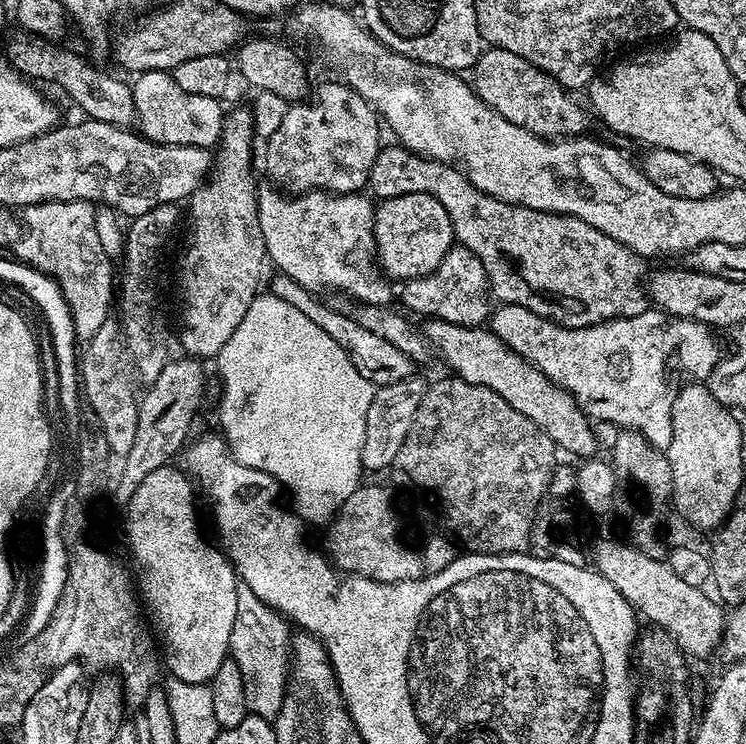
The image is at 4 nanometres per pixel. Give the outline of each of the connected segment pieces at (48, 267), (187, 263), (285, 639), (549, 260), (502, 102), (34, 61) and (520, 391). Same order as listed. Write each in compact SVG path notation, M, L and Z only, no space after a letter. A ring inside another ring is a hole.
M43 200L40 204L29 204L23 209L22 231L14 245L16 260L56 280L70 306L76 339L80 342L92 340L94 334L98 334L98 330L102 330L102 326L109 323L108 311L111 308L113 311L114 308L114 272L112 276L114 260L106 254L106 250L102 248L102 242L98 240L96 214L97 209L86 200L74 202Z
M236 108L227 113L220 134L220 142L210 164L210 175L192 193L186 224L192 227L192 244L180 256L180 344L192 358L215 358L222 346L230 342L230 334L238 330L238 322L246 318L250 302L261 291L260 275L266 265L264 239L260 225L260 207L256 201L258 183L252 173L252 140L254 141L253 113Z
M237 583L236 597L238 598L238 610L234 614L234 630L230 634L230 658L236 663L242 674L242 686L246 686L249 713L275 721L284 701L284 691L288 689L290 671L290 631L288 632L288 628L290 629L290 624L269 604L264 604L262 598L258 598L258 594L254 594L254 590L250 590L250 586Z
M381 147L380 153L374 158L367 183L367 187L372 188L371 195L380 200L389 200L402 194L436 196L438 202L446 206L446 214L450 214L453 237L463 247L469 248L484 264L491 295L495 299L497 296L497 301L521 304L526 306L526 310L553 320L555 324L562 324L566 328L594 326L619 316L642 314L650 307L645 285L641 283L646 276L645 261L610 234L604 234L602 230L590 226L590 222L582 222L582 218L502 202L474 187L455 164L443 164L441 160L419 156L417 152L411 152L406 147L395 147ZM508 260L516 267L516 276L524 288L508 288Z
M485 47L475 68L471 69L470 83L476 96L487 108L493 108L502 114L502 118L530 130L536 136L576 138L588 124L589 113L585 105L580 105L569 89L558 83L548 72L526 62L526 58L510 54L510 50Z
M18 32L6 46L5 59L16 72L27 79L54 82L68 94L87 119L129 127L136 117L131 85L126 80L124 82L92 66L78 53L64 46L55 41Z
M431 318L425 319L423 324L424 337L432 345L435 355L439 359L441 356L456 371L453 373L459 379L486 386L502 394L502 398L506 398L506 402L510 402L510 406L514 406L518 414L526 414L526 418L530 418L534 426L541 428L556 443L561 453L569 452L572 456L580 456L579 458L592 458L597 455L598 445L592 420L580 408L580 403L566 389L555 384L546 374L542 374L542 370L538 370L526 358L510 350L510 346L506 346L502 338L498 338L484 326L451 324Z

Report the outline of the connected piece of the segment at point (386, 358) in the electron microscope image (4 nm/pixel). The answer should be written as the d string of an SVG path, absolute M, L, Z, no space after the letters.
M281 272L275 273L275 275L270 284L271 288L269 288L271 295L281 298L284 302L289 302L290 306L297 307L302 314L305 314L310 322L317 323L326 334L329 334L330 338L334 339L338 346L346 350L348 356L354 360L359 372L375 387L407 380L409 376L413 375L416 366L409 356L404 354L402 350L398 350L393 343L387 342L378 334L371 333L370 330L366 329L366 326L354 322L347 313L339 312L331 305L322 304L319 297L309 292L300 283L294 282L288 275Z

